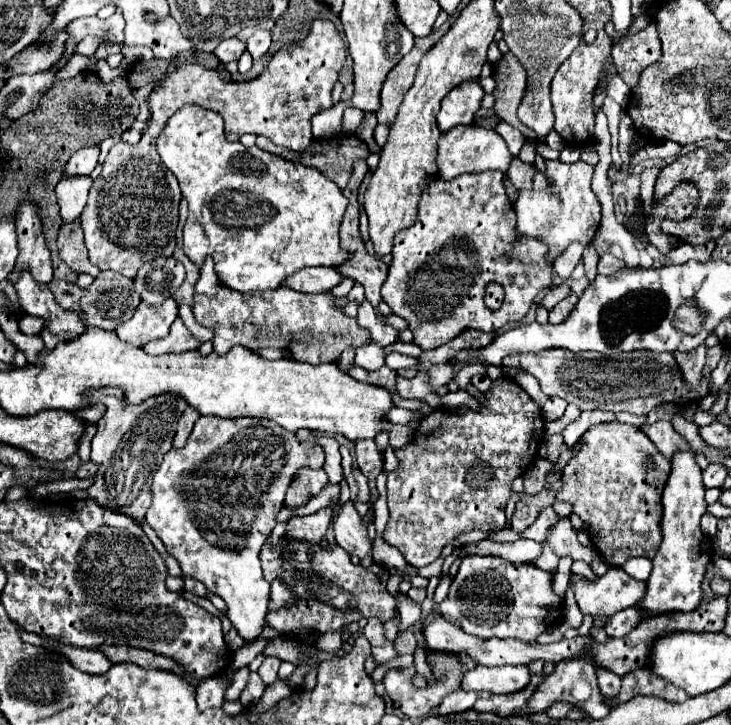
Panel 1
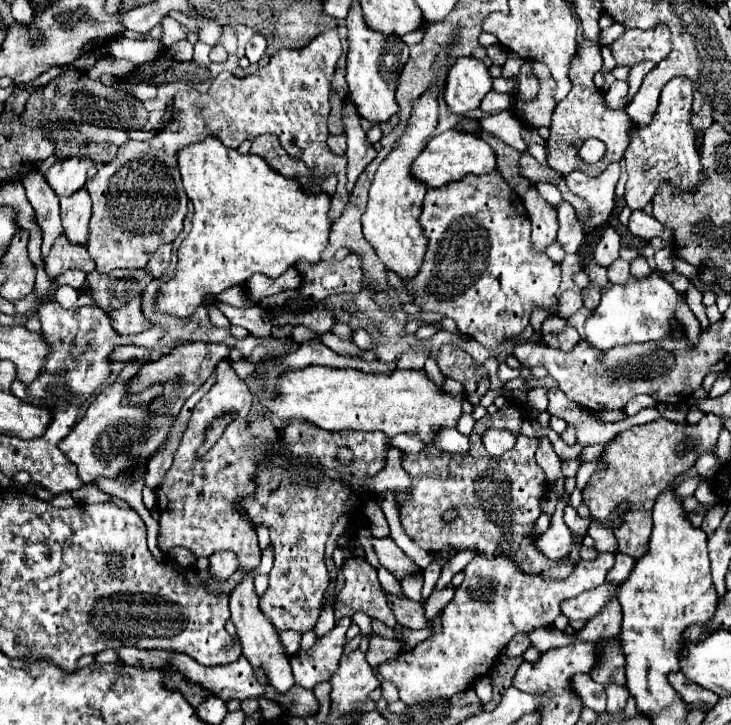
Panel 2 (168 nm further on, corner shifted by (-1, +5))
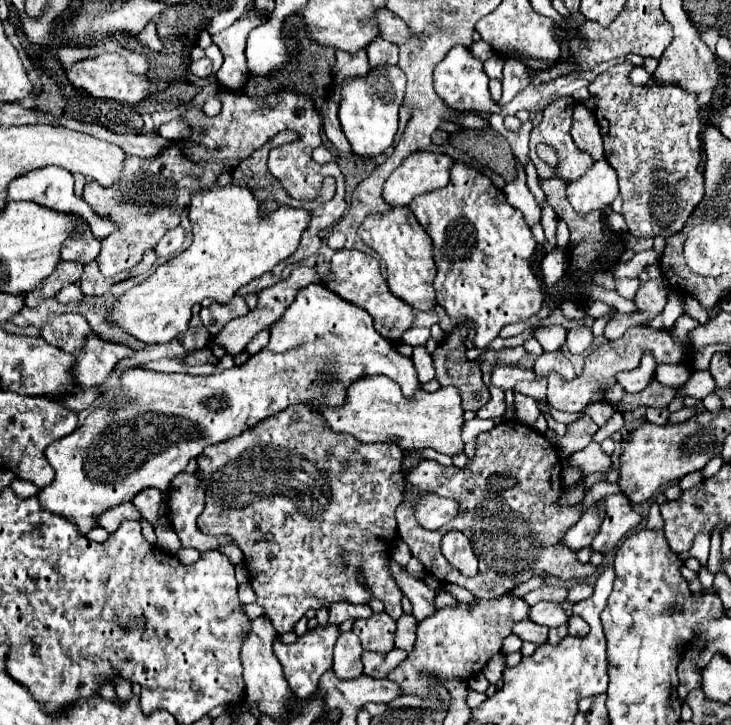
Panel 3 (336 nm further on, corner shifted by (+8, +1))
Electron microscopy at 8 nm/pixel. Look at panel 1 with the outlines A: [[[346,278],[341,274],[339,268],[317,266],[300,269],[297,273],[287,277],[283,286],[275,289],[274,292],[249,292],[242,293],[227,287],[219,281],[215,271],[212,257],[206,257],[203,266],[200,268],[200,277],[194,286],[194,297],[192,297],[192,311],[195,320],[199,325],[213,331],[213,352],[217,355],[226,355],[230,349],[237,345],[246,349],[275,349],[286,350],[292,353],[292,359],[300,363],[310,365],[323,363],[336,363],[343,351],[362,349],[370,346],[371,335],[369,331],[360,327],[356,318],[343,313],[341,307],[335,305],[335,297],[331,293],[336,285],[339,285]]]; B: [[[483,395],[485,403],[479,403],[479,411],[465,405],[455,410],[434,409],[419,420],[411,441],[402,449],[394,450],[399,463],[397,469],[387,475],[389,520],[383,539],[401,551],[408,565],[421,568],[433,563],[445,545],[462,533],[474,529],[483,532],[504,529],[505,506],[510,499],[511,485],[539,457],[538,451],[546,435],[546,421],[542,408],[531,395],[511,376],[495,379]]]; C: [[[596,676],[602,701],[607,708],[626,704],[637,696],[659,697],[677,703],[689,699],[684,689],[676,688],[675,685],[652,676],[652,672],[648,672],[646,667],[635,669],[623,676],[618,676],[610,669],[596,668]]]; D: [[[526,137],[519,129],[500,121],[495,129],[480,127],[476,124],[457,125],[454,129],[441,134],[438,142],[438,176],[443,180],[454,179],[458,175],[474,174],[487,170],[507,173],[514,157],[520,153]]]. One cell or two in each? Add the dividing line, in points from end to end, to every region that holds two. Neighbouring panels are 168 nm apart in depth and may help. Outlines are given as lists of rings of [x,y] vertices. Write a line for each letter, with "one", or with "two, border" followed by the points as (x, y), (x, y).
A: two, border (283, 286), (290, 286), (302, 292), (329, 291)
B: one
C: two, border (620, 676), (619, 691), (610, 696), (602, 696)
D: two, border (493, 130), (503, 139), (513, 157)

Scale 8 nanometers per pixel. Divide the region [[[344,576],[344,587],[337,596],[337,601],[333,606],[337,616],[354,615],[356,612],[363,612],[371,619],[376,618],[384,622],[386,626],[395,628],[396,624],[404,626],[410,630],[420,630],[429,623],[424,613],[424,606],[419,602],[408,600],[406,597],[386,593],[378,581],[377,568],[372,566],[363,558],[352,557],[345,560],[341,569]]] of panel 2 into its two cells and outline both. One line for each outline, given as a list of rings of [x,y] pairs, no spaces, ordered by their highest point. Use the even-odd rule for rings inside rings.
[[[363,558],[345,560],[341,569],[344,587],[333,606],[337,616],[363,612],[386,626],[395,628],[397,622],[387,604],[387,593],[378,581],[377,568]]]
[[[388,593],[387,604],[392,609],[396,622],[404,628],[420,630],[430,621],[426,618],[424,606],[420,601],[414,602],[406,597]]]

